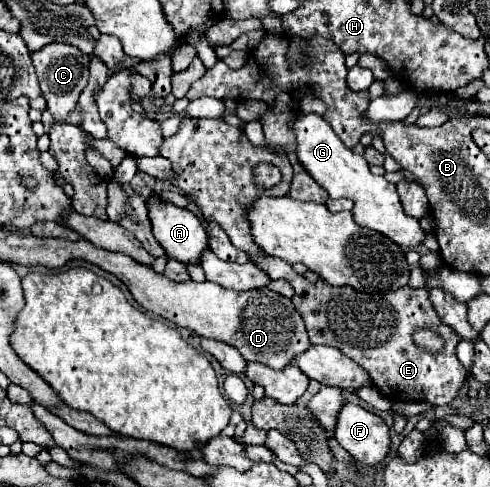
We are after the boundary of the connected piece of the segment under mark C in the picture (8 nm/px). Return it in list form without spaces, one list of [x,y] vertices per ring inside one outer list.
[[[51,43],[43,49],[31,53],[31,61],[35,65],[39,85],[43,89],[43,97],[47,99],[47,109],[51,115],[59,121],[63,121],[77,105],[79,93],[85,89],[89,79],[89,55],[85,55],[81,49],[67,45],[67,43]]]

